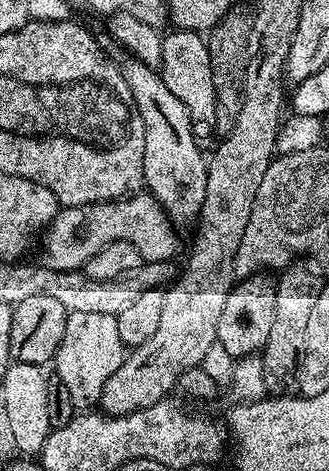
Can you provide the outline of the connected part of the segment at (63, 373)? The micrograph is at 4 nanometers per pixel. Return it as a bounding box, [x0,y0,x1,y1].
[52,311,127,411]

